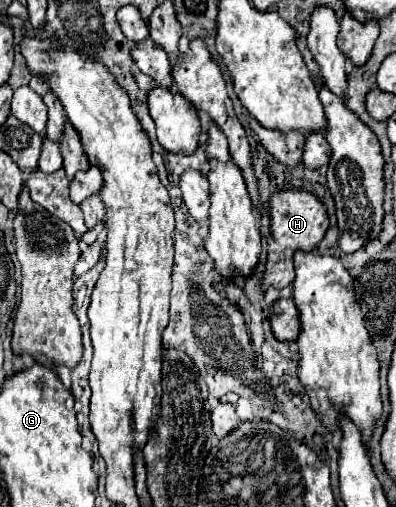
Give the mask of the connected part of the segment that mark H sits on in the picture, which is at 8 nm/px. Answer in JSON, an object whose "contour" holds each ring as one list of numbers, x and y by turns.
{"contour":[[285,190,277,192,269,200,271,206,271,240,267,244,267,268,261,284,273,288,285,288,295,280,293,270,293,254,295,252,311,252,329,228,329,218,325,206,305,190]]}

